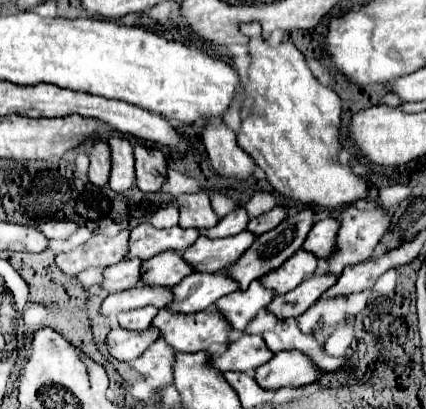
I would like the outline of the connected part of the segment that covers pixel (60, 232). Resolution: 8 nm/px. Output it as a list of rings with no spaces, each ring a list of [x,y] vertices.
[[[48,221],[40,225],[40,231],[48,239],[68,239],[76,229],[78,229],[78,223],[72,223],[72,221]]]

